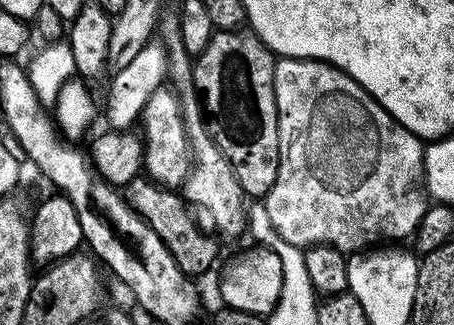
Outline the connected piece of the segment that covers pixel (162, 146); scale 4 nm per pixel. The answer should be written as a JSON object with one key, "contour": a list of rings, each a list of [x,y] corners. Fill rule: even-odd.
{"contour":[[[162,86],[151,94],[143,108],[142,124],[141,136],[146,141],[143,145],[143,167],[146,175],[156,184],[163,185],[164,189],[182,189],[187,175],[191,172],[193,161],[191,144],[187,140],[187,127],[183,121],[183,105],[179,103],[178,95],[170,87]],[[155,128],[159,131],[159,136],[155,136]]]}

